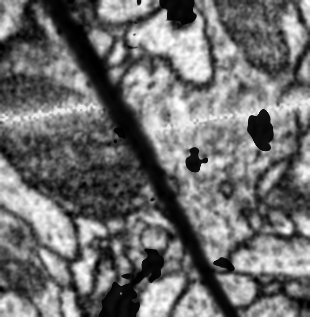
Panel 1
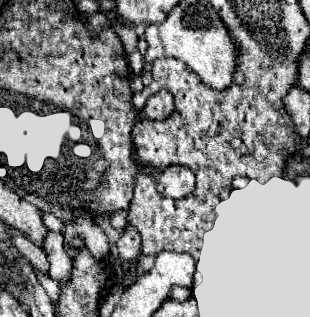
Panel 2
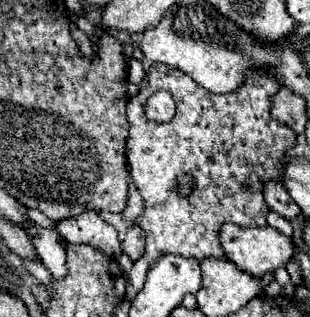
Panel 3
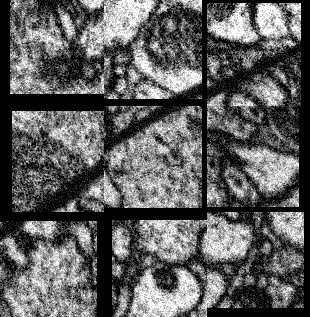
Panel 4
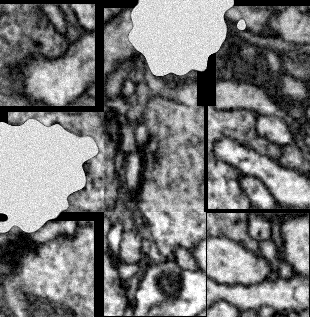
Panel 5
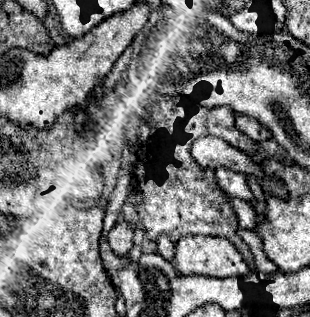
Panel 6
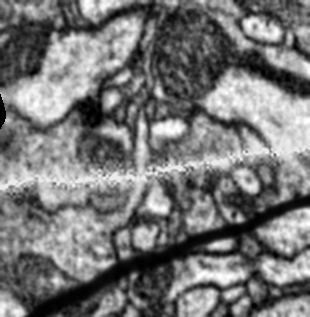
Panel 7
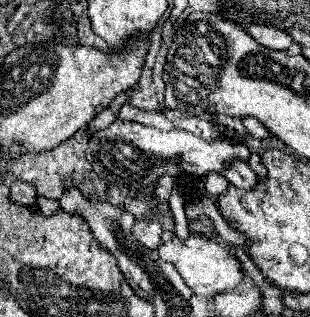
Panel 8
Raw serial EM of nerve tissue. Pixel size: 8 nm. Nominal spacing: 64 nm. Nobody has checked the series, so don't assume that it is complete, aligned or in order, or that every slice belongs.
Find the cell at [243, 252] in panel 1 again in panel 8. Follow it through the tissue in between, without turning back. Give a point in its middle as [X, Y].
[208, 269]

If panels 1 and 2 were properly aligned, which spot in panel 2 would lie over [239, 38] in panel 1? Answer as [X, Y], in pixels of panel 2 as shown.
[252, 34]

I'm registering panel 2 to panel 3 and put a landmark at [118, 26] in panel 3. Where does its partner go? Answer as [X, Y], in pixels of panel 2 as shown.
[123, 23]

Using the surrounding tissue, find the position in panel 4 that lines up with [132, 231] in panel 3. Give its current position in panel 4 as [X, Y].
[117, 231]

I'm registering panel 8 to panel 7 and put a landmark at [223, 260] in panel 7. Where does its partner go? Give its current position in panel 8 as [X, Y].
[241, 292]

